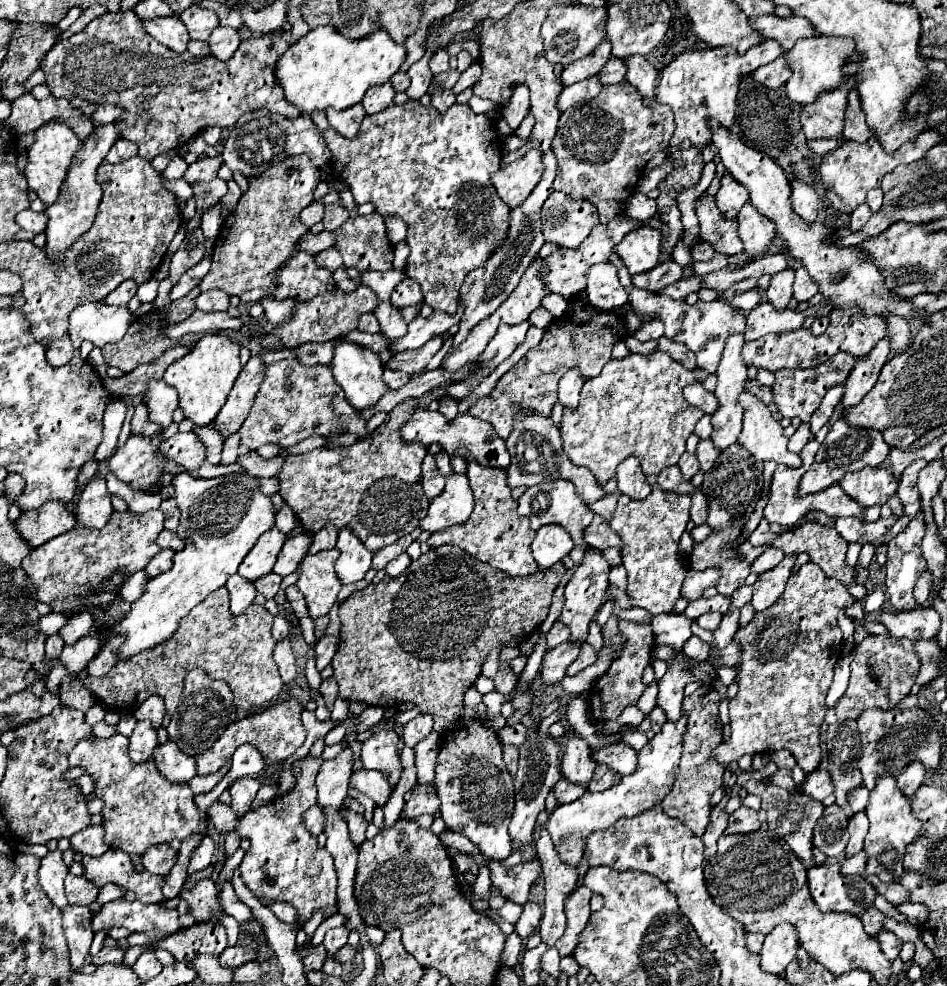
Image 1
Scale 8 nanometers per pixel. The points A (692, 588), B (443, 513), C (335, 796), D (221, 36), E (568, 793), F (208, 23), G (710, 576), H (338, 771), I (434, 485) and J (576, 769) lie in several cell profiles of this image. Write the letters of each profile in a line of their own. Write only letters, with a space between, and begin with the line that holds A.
A G
B
C H
D
E
F
I
J

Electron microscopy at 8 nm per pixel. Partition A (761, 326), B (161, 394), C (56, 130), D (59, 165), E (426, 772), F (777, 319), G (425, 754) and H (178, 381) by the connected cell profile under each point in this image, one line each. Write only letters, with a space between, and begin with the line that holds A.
A F
B
C D
E G
H

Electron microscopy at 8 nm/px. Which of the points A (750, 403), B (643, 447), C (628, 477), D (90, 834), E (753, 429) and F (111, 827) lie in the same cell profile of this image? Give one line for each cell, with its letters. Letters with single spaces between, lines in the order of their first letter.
A E
B
C
D
F

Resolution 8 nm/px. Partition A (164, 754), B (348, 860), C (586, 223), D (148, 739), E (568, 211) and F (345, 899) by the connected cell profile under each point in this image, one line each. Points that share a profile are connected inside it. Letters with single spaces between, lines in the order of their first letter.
A
B F
C E
D

